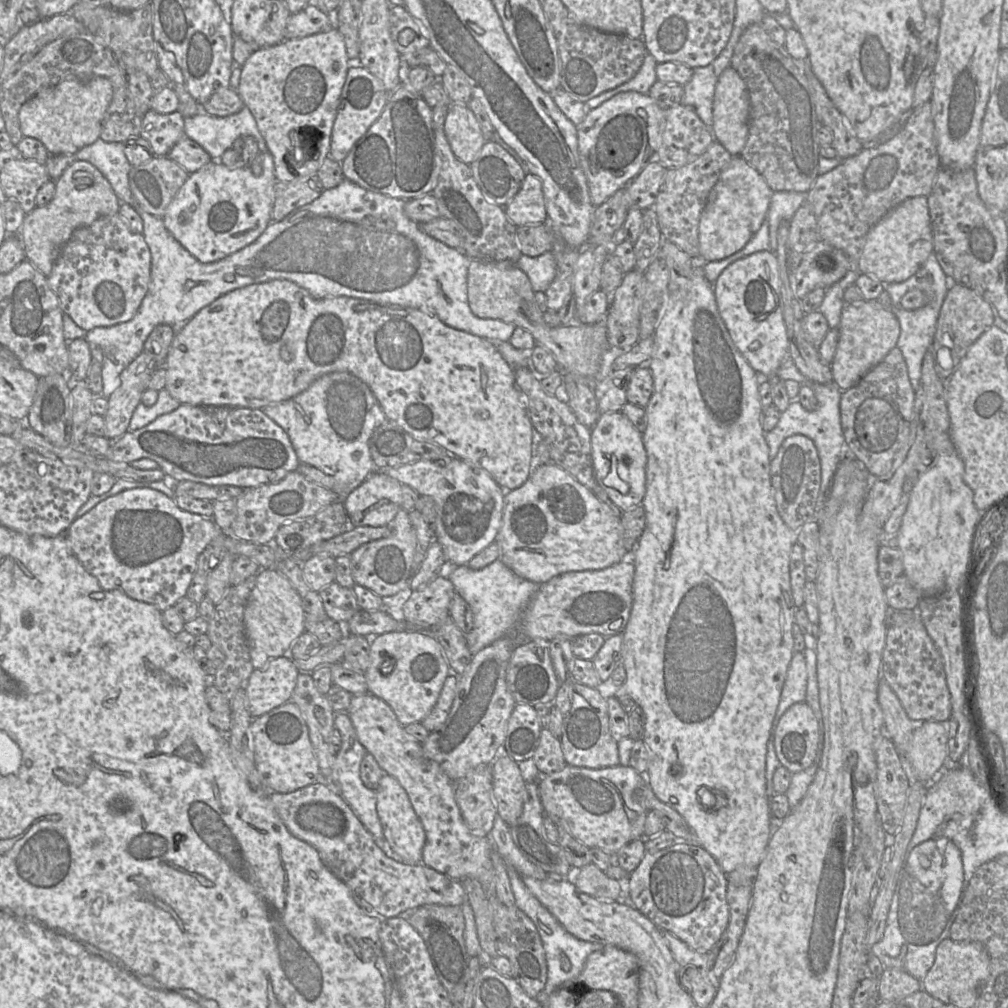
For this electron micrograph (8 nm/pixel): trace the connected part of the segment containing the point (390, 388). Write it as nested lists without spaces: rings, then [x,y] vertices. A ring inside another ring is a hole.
[[[288,280],[252,284],[220,296],[180,326],[163,367],[166,369],[166,387],[164,389],[181,404],[251,409],[263,409],[270,404],[291,399],[306,390],[324,374],[348,372],[368,385],[383,409],[386,419],[397,423],[412,437],[438,444],[444,447],[450,455],[486,471],[505,491],[512,491],[522,486],[534,469],[534,448],[537,435],[530,418],[527,397],[517,386],[514,369],[505,361],[492,341],[449,327],[438,317],[419,309],[377,304],[351,297],[315,299],[305,289]]]

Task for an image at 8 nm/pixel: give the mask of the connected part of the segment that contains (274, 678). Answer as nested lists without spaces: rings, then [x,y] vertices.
[[[290,654],[271,659],[265,667],[254,669],[244,684],[247,709],[252,720],[290,701],[299,673]]]

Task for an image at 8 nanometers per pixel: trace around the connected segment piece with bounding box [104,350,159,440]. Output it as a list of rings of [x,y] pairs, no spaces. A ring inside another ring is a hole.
[[[142,350],[122,371],[119,385],[107,398],[108,410],[104,415],[106,438],[116,440],[128,431],[132,415],[158,367],[153,356]]]

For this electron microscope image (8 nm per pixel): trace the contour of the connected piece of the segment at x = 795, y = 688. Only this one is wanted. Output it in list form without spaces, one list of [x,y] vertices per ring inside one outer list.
[[[794,652],[785,681],[782,686],[779,704],[772,723],[772,735],[775,737],[780,717],[794,704],[805,702],[807,693],[807,666],[802,652]]]

